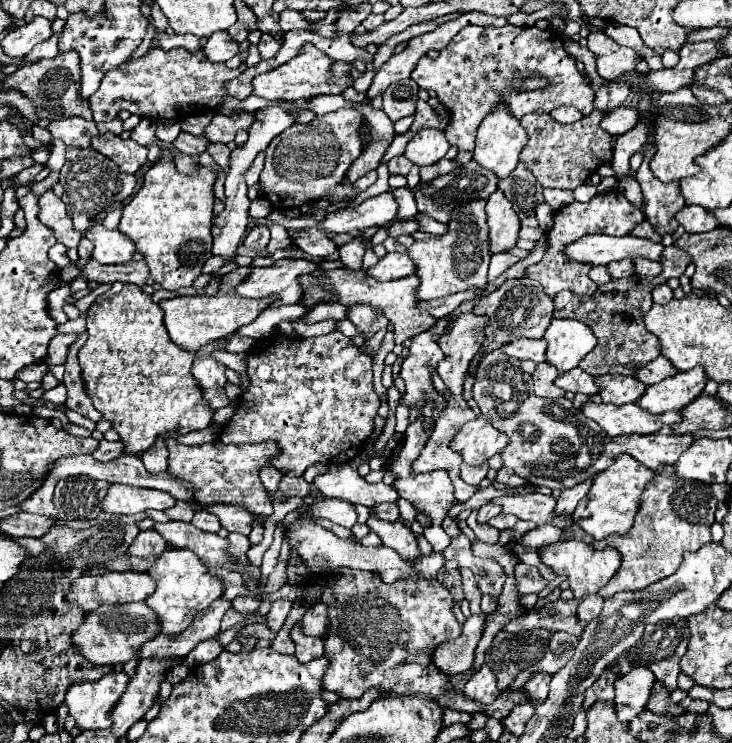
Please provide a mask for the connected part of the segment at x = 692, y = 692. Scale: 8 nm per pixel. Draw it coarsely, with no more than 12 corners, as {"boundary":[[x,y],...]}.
{"boundary":[[692,686],[688,696],[694,700],[710,702],[714,696],[712,688]]}

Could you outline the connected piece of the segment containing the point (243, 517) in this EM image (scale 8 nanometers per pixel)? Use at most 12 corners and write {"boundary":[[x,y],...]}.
{"boundary":[[214,504],[206,510],[228,532],[250,534],[256,520],[242,508]]}

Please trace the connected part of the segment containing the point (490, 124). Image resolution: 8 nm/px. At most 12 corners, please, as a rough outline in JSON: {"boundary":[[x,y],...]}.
{"boundary":[[500,104],[476,134],[474,160],[504,180],[526,144]]}

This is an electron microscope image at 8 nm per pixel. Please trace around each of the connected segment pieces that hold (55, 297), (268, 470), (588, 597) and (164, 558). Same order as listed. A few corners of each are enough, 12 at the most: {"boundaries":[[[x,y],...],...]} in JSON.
{"boundaries":[[[68,284],[54,288],[48,294],[50,316],[64,324],[68,316],[62,306],[72,294]],[[274,466],[260,470],[260,480],[266,490],[274,492],[278,498],[284,494],[278,490],[282,472]],[[578,540],[538,548],[544,564],[568,576],[578,620],[602,610],[598,590],[620,554]],[[166,550],[144,604],[164,634],[182,632],[222,596],[190,550]]]}

